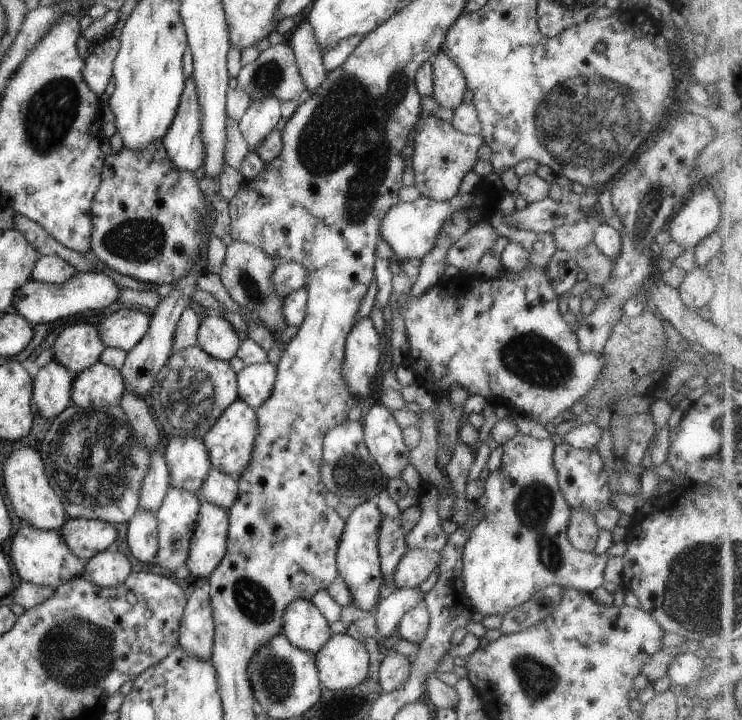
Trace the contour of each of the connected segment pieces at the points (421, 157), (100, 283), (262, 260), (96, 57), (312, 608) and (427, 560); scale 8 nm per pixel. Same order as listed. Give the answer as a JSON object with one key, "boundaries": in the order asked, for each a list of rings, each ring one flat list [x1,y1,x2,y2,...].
{"boundaries":[[[423,110,415,124,413,154,409,167,414,172,415,183,418,190,425,197,435,201,447,201,459,193,462,178,472,171,476,161,476,152,484,137,481,134,467,135,456,130,452,123,442,120,432,113,424,113]],[[102,272,76,273,64,284,43,283,32,278,26,280,14,293,12,310,16,310,31,325,48,324,59,318,74,316,84,310,98,310,104,308,118,298,120,292,109,275]],[[233,240,227,248,224,264,219,273,221,282,232,300,238,302,242,308,248,308,256,313,270,328,270,332,287,326,282,310,284,297,278,296,271,281,271,274,276,266,273,257,268,256,263,250,251,244]],[[105,35,104,40,94,43,92,53,85,59,83,79,99,97,106,98,106,86,113,76,113,62,119,48,119,39]],[[296,599,286,605,282,632,294,646,314,654,333,634,322,611,306,599]],[[426,549,409,550,396,565,393,577,398,589,414,588,422,584,439,566,441,556]]]}

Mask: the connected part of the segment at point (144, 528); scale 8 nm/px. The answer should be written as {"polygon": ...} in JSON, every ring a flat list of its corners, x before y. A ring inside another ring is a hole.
{"polygon":[[137,510,129,520,127,542,132,557,140,564,148,565,159,549,157,539,157,516,155,512]]}

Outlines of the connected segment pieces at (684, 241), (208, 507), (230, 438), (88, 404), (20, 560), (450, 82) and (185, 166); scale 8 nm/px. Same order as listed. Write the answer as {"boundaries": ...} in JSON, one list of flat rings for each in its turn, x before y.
{"boundaries":[[[703,185,685,200,679,213,670,222,672,241,684,248,694,248,705,236,712,234,723,217,716,193]],[[202,501,185,562,192,576,208,580,226,554,228,515,225,508]],[[238,398,215,420,214,426,203,436,211,466,238,478,249,463,255,436,258,434,256,409]],[[96,361,85,371,74,374,71,392,71,402,83,409,109,409,112,405,120,405,125,393,125,382,122,373,114,367,105,365,102,361]],[[23,524,11,541,10,556,16,568,15,572,22,581,56,589,70,579,81,578,84,572,84,562,70,550,57,530,39,529]],[[438,51,433,66,433,96,444,108,454,110,464,98,467,80,462,69,444,51]],[[194,77,185,79,180,104,163,143,176,168,193,172,204,164,205,144,201,135,201,104]]]}

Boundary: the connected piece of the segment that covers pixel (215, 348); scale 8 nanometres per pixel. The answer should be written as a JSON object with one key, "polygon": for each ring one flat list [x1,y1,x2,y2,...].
{"polygon":[[210,316,199,324,196,345,214,358,229,361,237,355,241,342,228,321,219,316]]}

